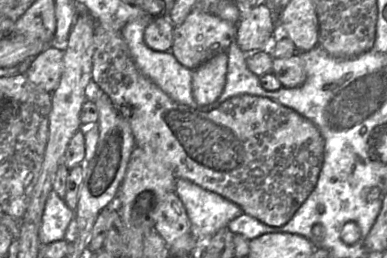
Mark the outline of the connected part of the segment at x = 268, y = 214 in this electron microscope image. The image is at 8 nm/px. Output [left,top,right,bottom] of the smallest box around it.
[91,19,325,226]

